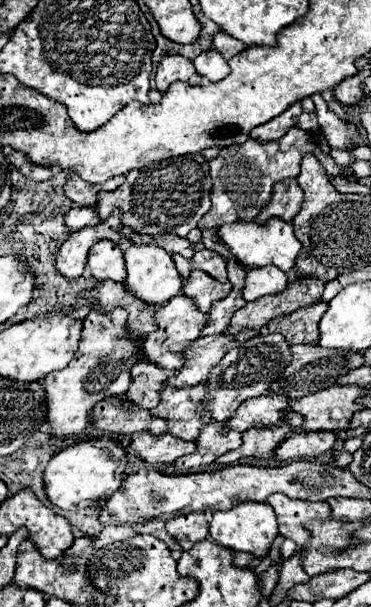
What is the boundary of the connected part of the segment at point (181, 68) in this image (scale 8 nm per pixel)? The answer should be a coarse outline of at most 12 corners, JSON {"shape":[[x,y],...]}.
{"shape":[[163,57],[157,65],[155,85],[165,93],[171,83],[201,85],[189,59]]}

